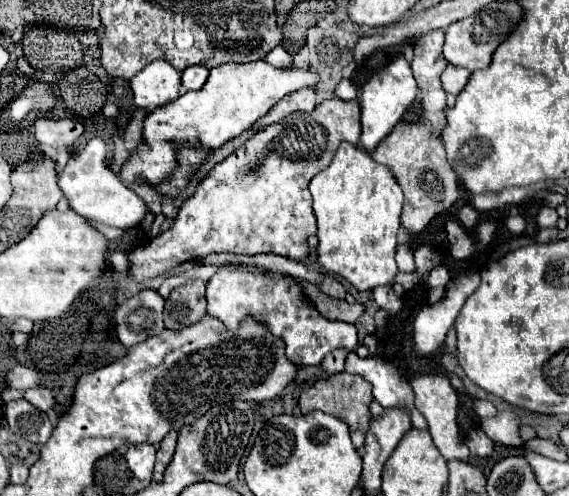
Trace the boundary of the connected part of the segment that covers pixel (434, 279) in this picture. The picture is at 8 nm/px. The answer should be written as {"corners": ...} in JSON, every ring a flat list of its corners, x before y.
{"corners":[[438,266,430,272,430,288,436,288,436,286,446,286,450,282,450,274,444,266]]}

